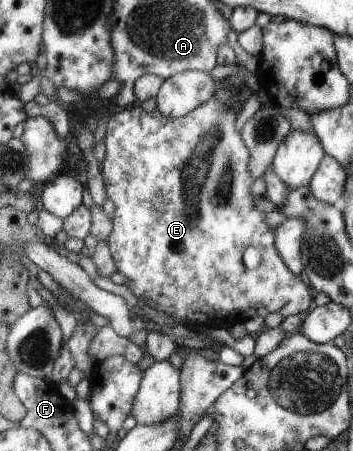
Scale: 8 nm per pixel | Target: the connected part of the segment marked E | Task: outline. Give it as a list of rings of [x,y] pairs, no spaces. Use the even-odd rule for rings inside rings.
[[[212,96],[209,98],[208,101],[203,102],[201,105],[198,105],[196,109],[191,110],[188,114],[185,114],[184,117],[178,117],[175,119],[166,118],[165,116],[162,116],[156,109],[151,110],[150,112],[143,111],[141,107],[138,105],[138,102],[132,104],[132,106],[128,106],[128,108],[124,108],[123,110],[119,110],[118,113],[112,114],[113,116],[110,116],[105,129],[105,137],[103,139],[105,144],[105,157],[102,160],[102,162],[99,162],[99,170],[101,174],[101,178],[103,180],[103,186],[105,190],[105,198],[108,198],[108,200],[111,200],[113,202],[113,216],[112,216],[112,228],[110,231],[110,234],[107,236],[107,239],[105,240],[107,245],[109,246],[109,252],[111,254],[112,262],[114,266],[117,268],[117,272],[120,272],[120,274],[124,275],[124,278],[128,280],[128,284],[126,284],[126,288],[132,292],[132,288],[134,288],[134,296],[136,298],[141,298],[142,302],[146,303],[146,306],[154,308],[154,310],[157,310],[158,312],[165,312],[166,314],[169,314],[172,316],[174,322],[174,327],[177,324],[182,324],[183,326],[191,327],[192,325],[200,325],[203,327],[207,326],[216,326],[216,327],[226,327],[230,328],[233,324],[236,323],[242,323],[247,318],[250,318],[252,316],[266,316],[266,314],[270,314],[270,312],[278,312],[282,318],[286,318],[286,316],[290,316],[290,314],[297,314],[302,317],[302,312],[306,312],[306,308],[308,308],[308,304],[310,304],[310,300],[312,300],[312,290],[296,276],[296,274],[293,273],[285,265],[285,262],[281,259],[281,255],[278,254],[277,250],[274,248],[273,245],[273,230],[272,227],[266,226],[264,222],[262,222],[263,214],[260,214],[254,206],[252,206],[252,202],[250,202],[250,182],[252,182],[252,177],[250,176],[249,170],[248,170],[248,164],[249,164],[249,150],[245,147],[245,143],[242,142],[242,137],[236,130],[234,130],[234,119],[236,118],[236,113],[233,111],[230,111],[227,107],[224,107],[221,103],[217,101],[217,99]],[[249,246],[252,246],[254,250],[258,250],[260,253],[261,259],[260,262],[258,262],[258,266],[254,266],[254,268],[246,268],[244,266],[244,262],[242,262],[242,254],[244,254],[244,250],[248,248]]]

